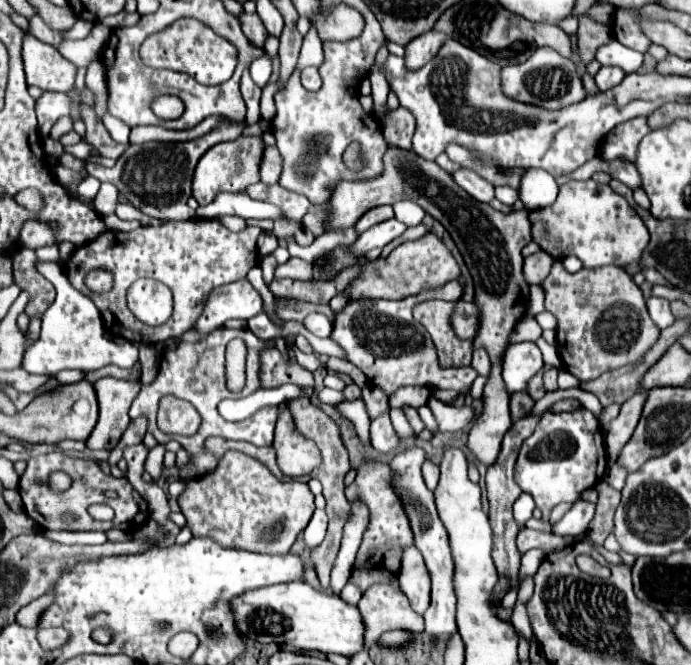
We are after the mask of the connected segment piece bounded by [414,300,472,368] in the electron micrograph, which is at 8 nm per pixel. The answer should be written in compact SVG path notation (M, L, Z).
M428 300L414 308L414 320L430 332L442 366L468 366L472 360L472 340L458 340L450 324L456 302Z

